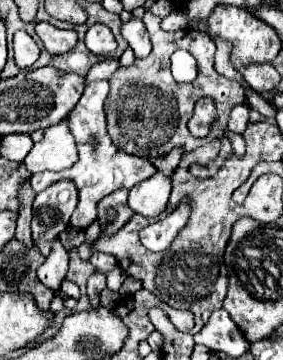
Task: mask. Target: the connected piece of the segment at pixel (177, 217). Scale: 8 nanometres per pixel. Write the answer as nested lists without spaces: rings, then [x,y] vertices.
[[[184,198],[182,204],[172,212],[168,214],[166,218],[162,218],[160,222],[154,222],[146,228],[140,230],[140,242],[152,250],[152,252],[162,252],[170,246],[170,242],[176,238],[178,230],[186,224],[188,216],[190,216],[190,206],[188,200]]]

